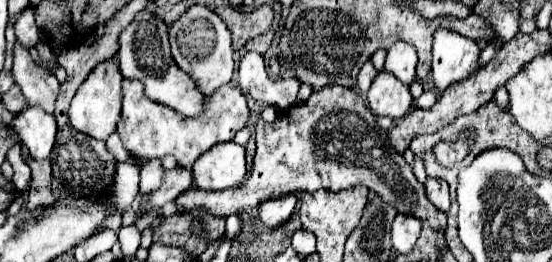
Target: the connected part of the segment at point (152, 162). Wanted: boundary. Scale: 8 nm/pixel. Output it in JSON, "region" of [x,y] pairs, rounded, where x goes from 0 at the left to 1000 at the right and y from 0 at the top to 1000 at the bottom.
{"region":[[[272,607],[261,622],[254,653],[254,725],[239,775],[239,798],[248,809],[255,756],[283,725],[293,695],[297,637],[288,607]]]}

